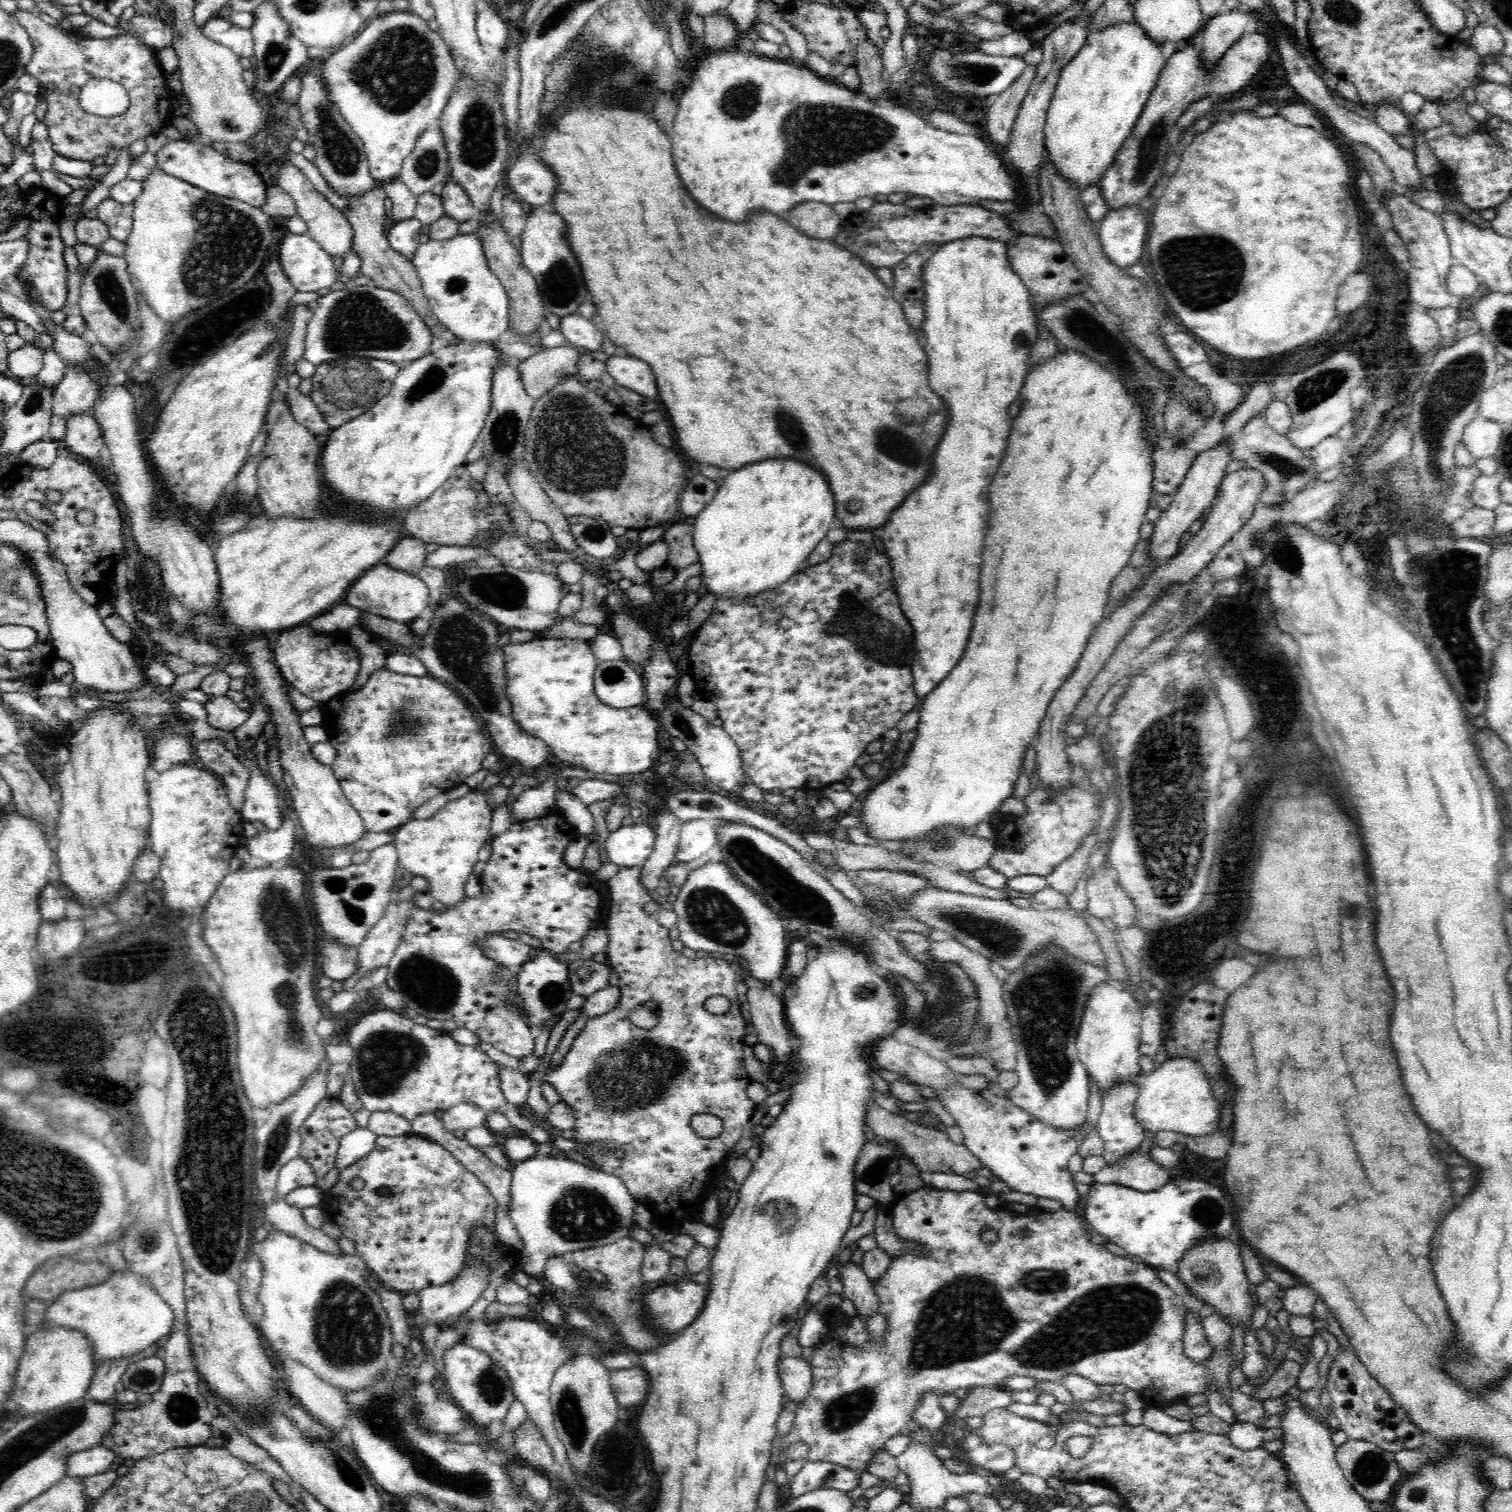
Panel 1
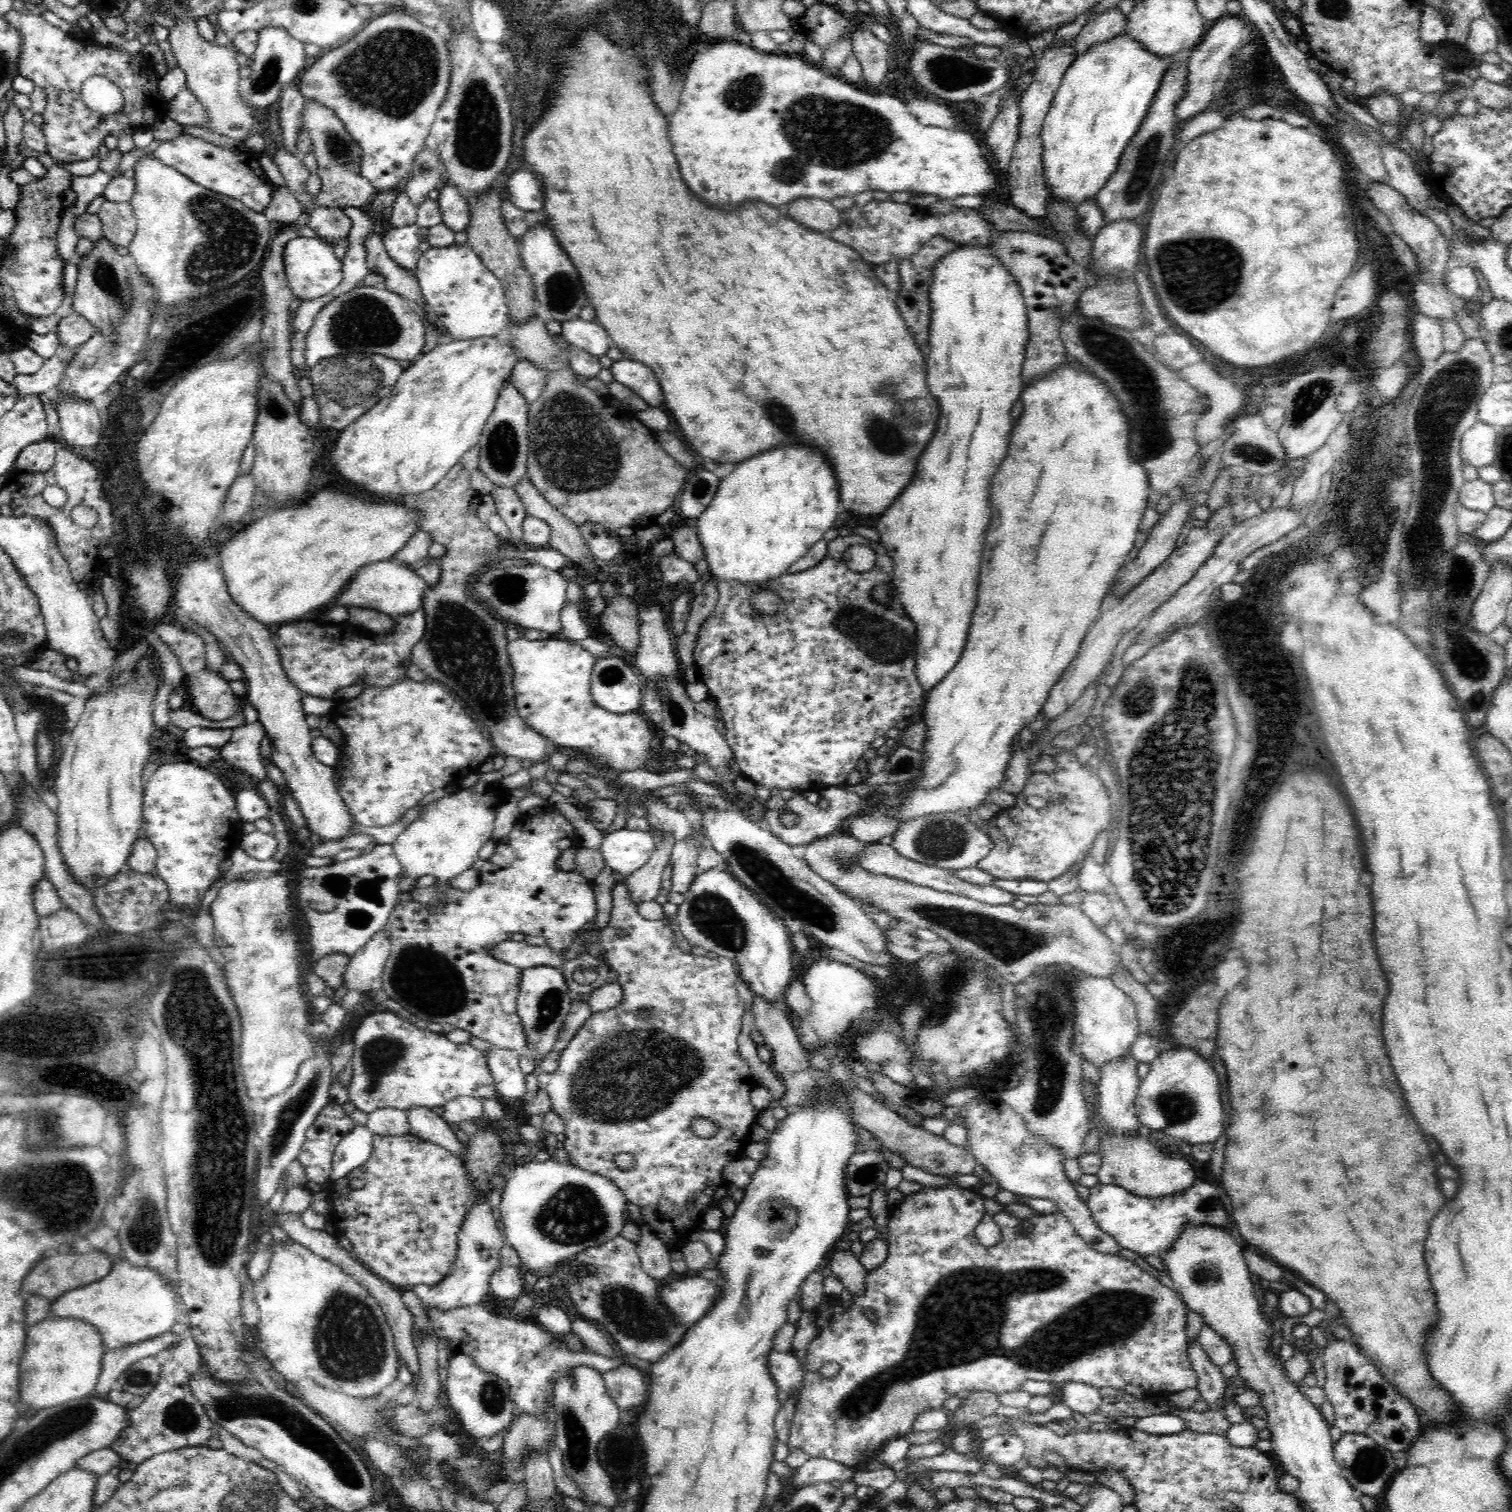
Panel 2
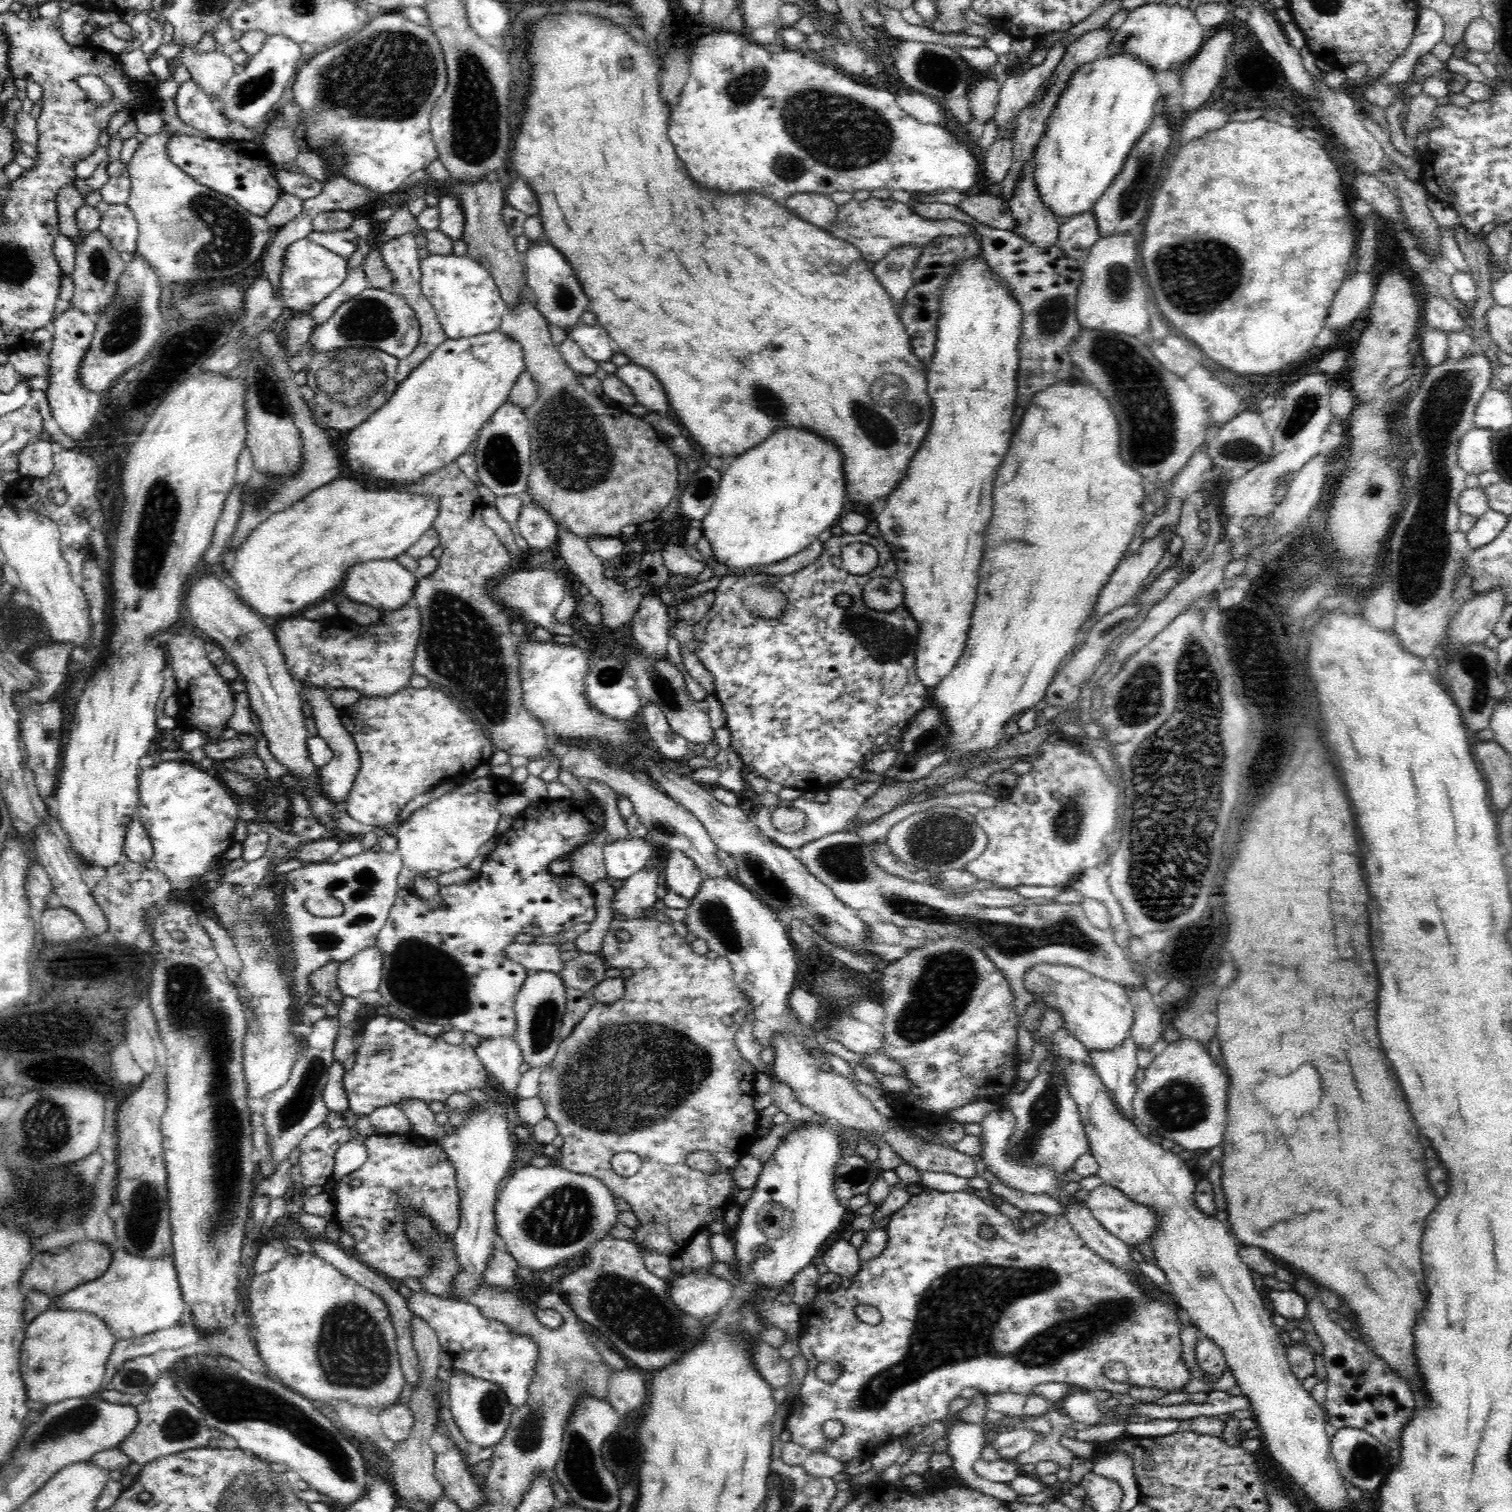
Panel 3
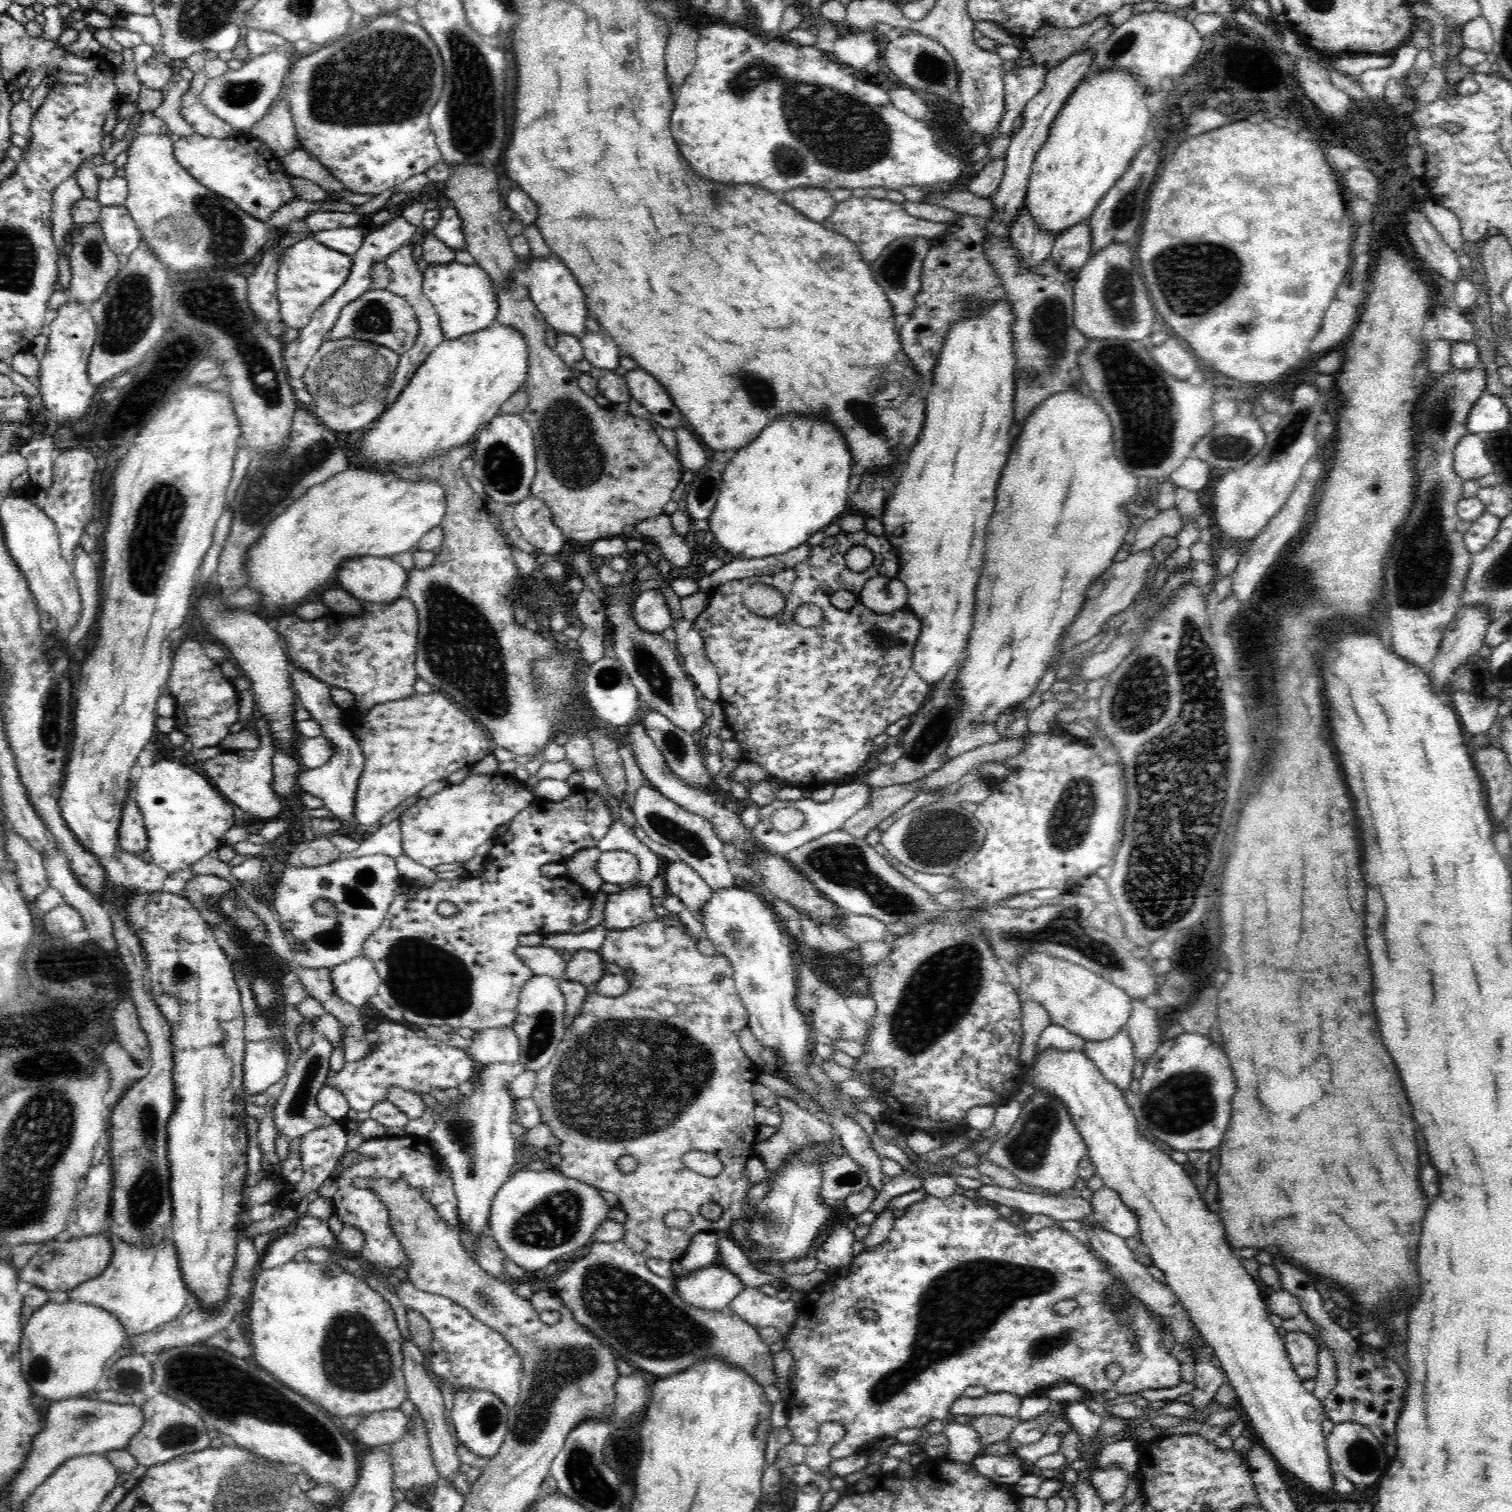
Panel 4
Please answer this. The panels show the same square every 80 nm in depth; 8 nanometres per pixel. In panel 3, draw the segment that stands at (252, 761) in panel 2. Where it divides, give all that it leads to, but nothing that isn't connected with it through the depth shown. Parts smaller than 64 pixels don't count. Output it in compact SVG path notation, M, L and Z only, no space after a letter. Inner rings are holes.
M236 732L232 738L220 740L216 743L206 743L203 747L207 758L222 762L232 761L237 757L254 755L257 746L256 737L252 734Z

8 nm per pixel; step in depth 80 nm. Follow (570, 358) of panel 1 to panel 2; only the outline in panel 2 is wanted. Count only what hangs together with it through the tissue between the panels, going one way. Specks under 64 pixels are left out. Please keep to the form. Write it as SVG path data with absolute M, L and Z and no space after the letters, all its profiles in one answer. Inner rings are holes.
M520 356L520 360L515 364L514 370L510 375L510 380L516 389L522 393L529 404L534 404L535 400L542 394L548 378L548 371L536 367L534 363L530 363L528 359Z

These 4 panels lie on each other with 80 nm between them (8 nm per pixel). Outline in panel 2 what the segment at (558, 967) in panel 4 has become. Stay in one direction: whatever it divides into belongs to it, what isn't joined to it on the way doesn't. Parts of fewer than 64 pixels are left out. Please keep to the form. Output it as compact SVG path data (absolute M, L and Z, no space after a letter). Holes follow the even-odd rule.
M503 940L489 948L489 952L500 961L521 969L548 965L562 967L567 961L563 952L556 952L548 945L533 946L526 941Z

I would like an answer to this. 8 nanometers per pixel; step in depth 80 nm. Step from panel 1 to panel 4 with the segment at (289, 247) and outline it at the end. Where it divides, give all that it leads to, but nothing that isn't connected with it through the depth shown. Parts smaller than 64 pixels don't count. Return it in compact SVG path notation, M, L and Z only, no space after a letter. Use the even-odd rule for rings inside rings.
M312 237L295 242L285 250L277 273L277 297L280 301L280 317L283 327L302 330L315 314L315 310L336 292L350 276L352 256L336 252Z

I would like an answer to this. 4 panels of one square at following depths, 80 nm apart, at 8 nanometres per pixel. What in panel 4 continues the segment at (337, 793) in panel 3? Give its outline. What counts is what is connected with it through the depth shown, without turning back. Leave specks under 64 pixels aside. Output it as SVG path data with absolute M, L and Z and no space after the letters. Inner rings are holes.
M290 664L290 672L292 674L292 688L297 695L298 701L302 702L304 707L309 710L311 718L320 724L322 728L321 734L334 745L332 760L317 769L303 768L297 774L297 783L305 792L318 796L324 801L325 807L343 821L343 831L354 837L362 838L366 831L357 822L354 814L355 794L366 760L364 753L362 753L362 748L357 742L354 733L343 722L344 711L339 706L336 706L333 701L330 691L331 687L324 682L318 681L314 676L308 675L306 670L298 668L295 664ZM349 824L357 827L346 828Z

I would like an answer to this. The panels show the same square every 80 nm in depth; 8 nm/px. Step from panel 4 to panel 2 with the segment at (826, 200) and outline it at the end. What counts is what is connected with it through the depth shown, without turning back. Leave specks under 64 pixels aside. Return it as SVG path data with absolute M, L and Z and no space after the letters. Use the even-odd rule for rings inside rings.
M800 198L785 207L788 217L814 232L828 234L840 226L841 212L830 201L818 198Z

